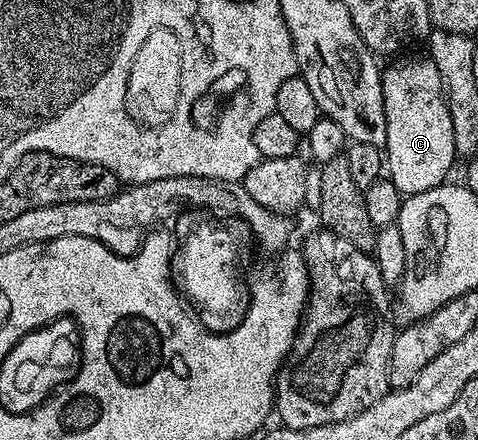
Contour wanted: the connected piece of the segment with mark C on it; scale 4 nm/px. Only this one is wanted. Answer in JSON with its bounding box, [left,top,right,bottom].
[381,56,457,196]

